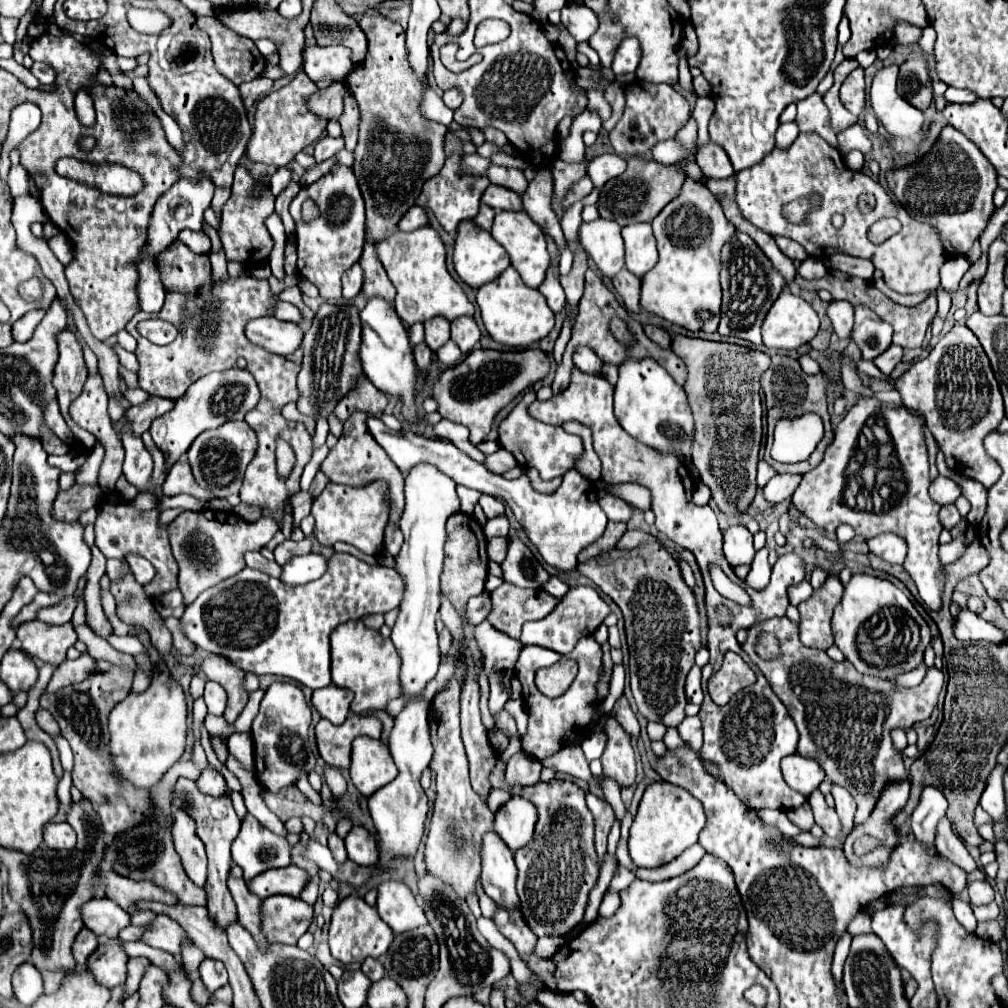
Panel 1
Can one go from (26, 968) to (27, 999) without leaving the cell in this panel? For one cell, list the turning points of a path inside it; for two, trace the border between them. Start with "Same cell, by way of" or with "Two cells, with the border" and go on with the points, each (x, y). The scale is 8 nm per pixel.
Same cell, by way of (28, 984)

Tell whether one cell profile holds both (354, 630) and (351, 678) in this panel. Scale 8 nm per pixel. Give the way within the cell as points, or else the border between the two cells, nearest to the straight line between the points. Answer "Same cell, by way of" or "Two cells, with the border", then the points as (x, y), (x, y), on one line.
Same cell, by way of (344, 653)

